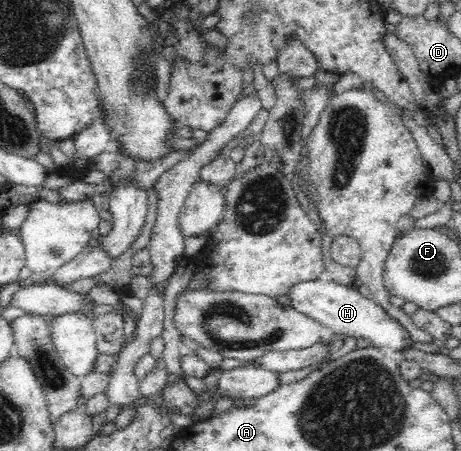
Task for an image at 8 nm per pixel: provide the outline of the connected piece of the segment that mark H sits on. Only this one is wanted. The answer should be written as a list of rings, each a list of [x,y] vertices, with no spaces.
[[[321,279],[309,280],[308,282],[293,284],[287,295],[290,297],[290,306],[298,312],[309,316],[322,326],[332,328],[336,334],[346,334],[358,338],[368,338],[372,346],[386,346],[391,348],[396,355],[414,343],[408,335],[408,331],[398,323],[378,304],[368,293],[360,291],[360,288],[350,288],[349,285],[336,284],[334,281],[322,281]]]

